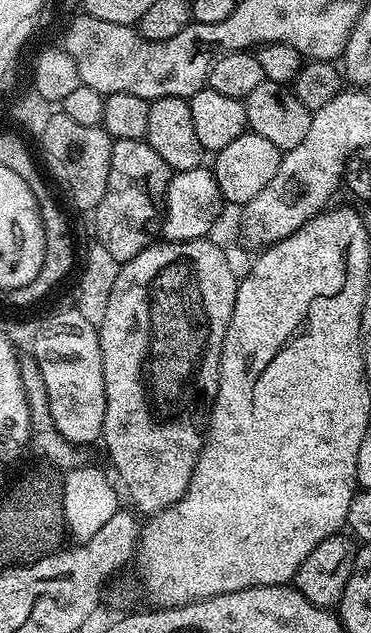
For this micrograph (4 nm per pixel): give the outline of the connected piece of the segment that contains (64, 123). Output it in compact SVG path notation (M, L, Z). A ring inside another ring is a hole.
M62 111L51 114L49 122L39 131L38 138L41 153L39 156L47 176L64 188L64 193L74 208L91 214L98 207L98 203L102 203L102 195L106 195L114 138L100 125L86 127L83 123L70 119L70 115Z

